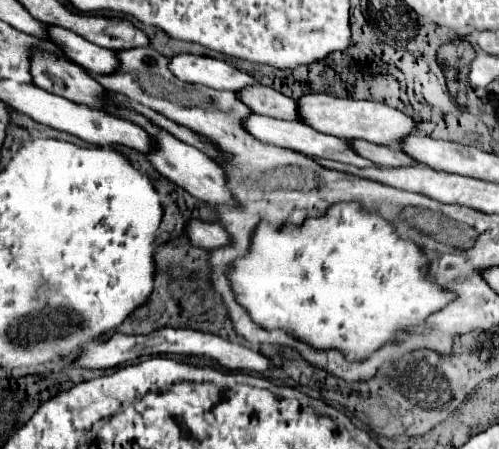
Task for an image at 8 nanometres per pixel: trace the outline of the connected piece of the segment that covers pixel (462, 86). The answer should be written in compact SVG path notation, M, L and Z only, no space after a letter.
M464 39L450 41L438 49L438 65L442 67L448 91L458 105L466 105L466 79L472 59L474 49Z

